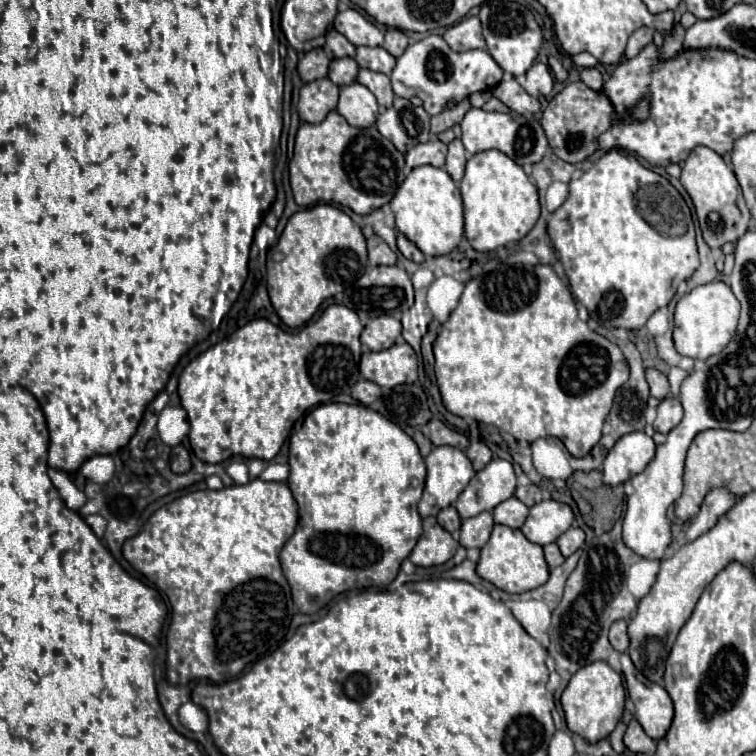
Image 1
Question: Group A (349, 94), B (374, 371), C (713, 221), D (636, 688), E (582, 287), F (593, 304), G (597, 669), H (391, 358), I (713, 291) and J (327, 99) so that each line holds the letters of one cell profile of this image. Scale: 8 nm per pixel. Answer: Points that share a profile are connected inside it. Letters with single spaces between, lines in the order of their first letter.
A
B H
C
D
E F
G
I
J

